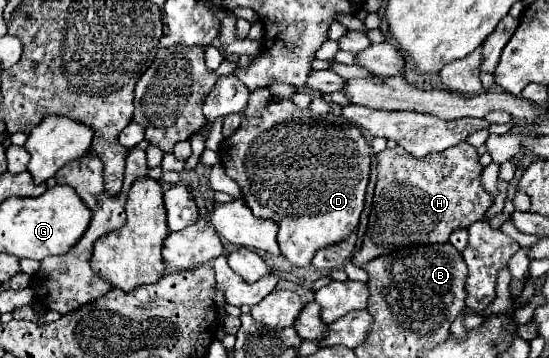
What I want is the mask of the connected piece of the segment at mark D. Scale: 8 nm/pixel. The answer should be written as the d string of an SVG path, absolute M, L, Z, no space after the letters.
M271 98L267 108L263 110L263 114L259 116L243 116L241 120L241 126L231 134L227 136L221 146L219 146L219 158L221 158L221 166L225 168L227 176L231 180L235 180L239 186L241 186L241 192L243 192L243 200L245 204L251 208L251 212L257 216L257 218L271 218L277 222L279 226L279 248L281 248L281 254L295 266L309 266L315 252L319 248L325 248L325 246L331 246L331 244L337 244L341 242L343 238L347 238L355 226L359 224L359 216L363 212L363 202L365 202L365 190L367 190L367 184L369 184L369 170L371 170L371 150L361 134L361 130L349 122L347 118L343 116L335 116L335 114L325 114L325 116L317 116L313 114L311 110L301 110L293 104L293 100L281 100L281 98Z

